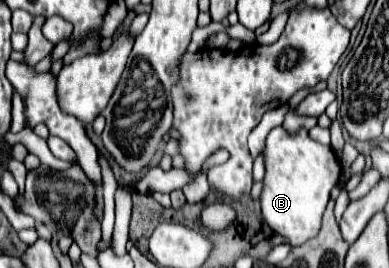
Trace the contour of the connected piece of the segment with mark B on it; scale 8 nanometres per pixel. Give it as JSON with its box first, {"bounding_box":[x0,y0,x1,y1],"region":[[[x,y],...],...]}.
{"bounding_box":[259,126,341,246],"region":[[[277,126],[267,134],[261,154],[265,158],[265,178],[259,196],[263,222],[273,232],[289,238],[293,246],[299,246],[317,236],[321,228],[321,218],[329,202],[329,192],[339,182],[341,174],[337,156],[333,154],[331,146],[323,146],[311,140],[307,130],[289,134],[283,126]]]}

